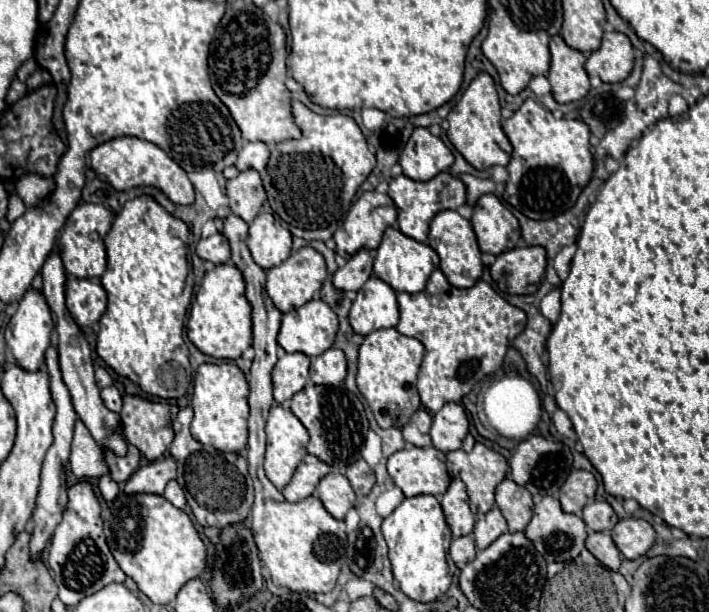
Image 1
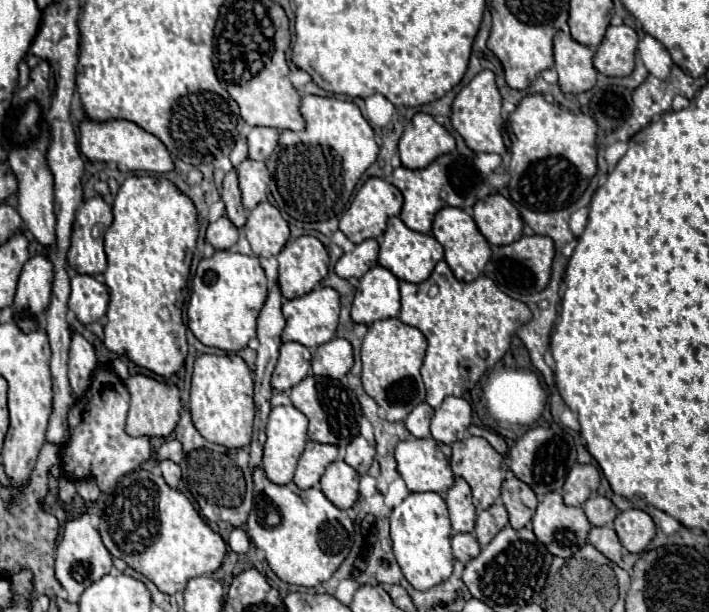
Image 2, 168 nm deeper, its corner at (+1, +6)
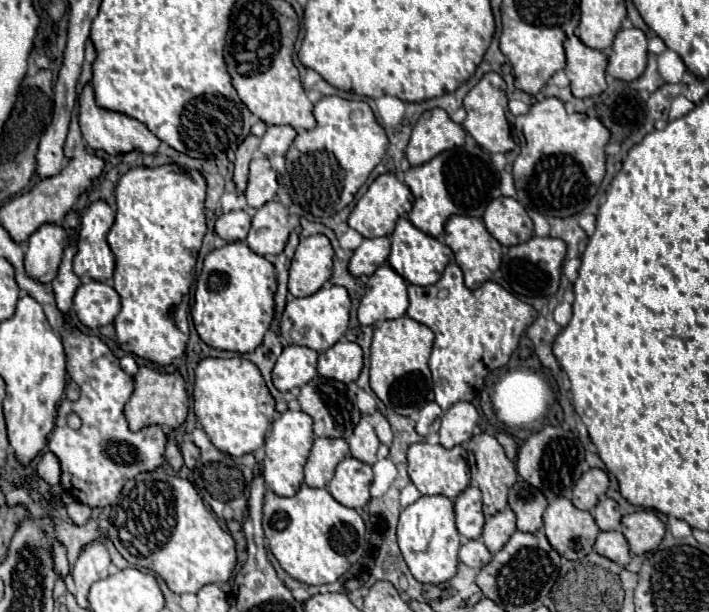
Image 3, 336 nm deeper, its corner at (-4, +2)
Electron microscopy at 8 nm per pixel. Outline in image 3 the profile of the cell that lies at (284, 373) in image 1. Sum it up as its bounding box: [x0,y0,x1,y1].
[272,347,318,391]

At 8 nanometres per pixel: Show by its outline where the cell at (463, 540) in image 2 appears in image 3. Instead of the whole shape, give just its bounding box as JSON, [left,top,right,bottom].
[458,539,492,569]

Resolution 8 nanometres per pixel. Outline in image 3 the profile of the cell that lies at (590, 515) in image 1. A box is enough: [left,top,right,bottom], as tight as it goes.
[592,497,622,531]

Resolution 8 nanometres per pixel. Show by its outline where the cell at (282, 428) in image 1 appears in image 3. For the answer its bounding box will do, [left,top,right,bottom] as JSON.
[262,411,314,497]

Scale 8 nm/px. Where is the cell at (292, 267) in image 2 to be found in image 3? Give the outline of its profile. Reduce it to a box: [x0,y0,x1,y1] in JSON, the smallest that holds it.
[288,233,334,297]

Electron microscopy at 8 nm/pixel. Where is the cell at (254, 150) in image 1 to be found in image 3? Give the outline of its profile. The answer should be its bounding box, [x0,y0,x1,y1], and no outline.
[260,125,296,157]

